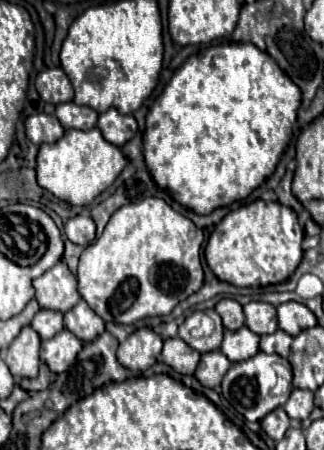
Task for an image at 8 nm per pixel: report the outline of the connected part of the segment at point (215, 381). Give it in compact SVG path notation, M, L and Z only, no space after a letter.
M210 351L200 357L200 363L194 375L204 387L214 389L222 383L222 375L226 375L230 365L232 363L226 359L226 355L222 355L222 351Z

